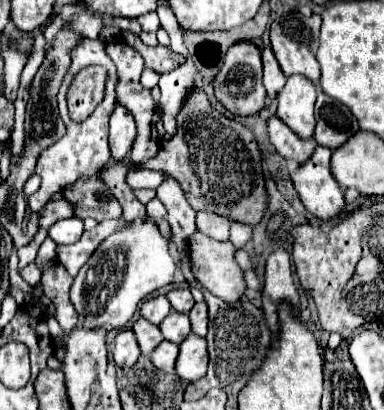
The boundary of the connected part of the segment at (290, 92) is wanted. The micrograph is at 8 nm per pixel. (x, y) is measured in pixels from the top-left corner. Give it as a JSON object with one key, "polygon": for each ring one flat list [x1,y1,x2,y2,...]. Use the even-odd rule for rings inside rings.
{"polygon":[[301,75,289,77,277,95,277,117,303,139,311,139,311,133,315,133,315,97,315,85]]}

